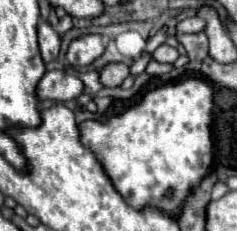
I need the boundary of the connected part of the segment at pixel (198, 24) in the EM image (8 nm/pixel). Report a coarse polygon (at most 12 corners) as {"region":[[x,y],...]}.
{"region":[[189,17],[177,23],[177,33],[199,33],[205,21]]}

